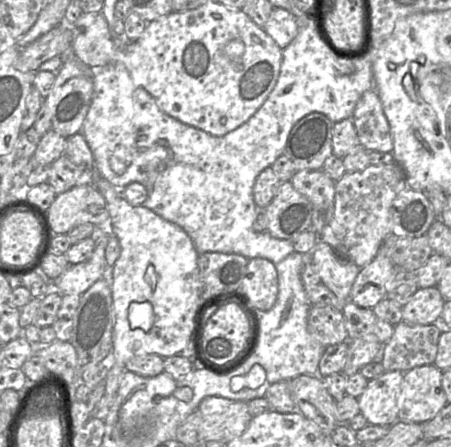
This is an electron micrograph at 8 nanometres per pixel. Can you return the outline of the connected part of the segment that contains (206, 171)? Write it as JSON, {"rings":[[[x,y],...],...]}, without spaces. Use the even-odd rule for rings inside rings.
{"rings":[[[310,18],[305,19],[305,21],[302,21],[302,26],[300,26],[297,36],[286,48],[282,50],[282,62],[277,83],[264,104],[244,125],[221,137],[211,136],[199,130],[195,130],[168,117],[159,109],[150,94],[133,82],[127,68],[122,63],[111,63],[105,67],[102,67],[101,69],[95,70],[93,97],[91,99],[90,107],[86,115],[81,133],[85,137],[93,153],[96,172],[98,175],[106,179],[117,189],[123,189],[125,186],[133,182],[142,184],[147,190],[147,200],[144,206],[184,232],[192,241],[194,248],[199,254],[206,252],[239,254],[246,257],[247,259],[265,258],[274,264],[278,264],[288,255],[294,252],[293,244],[291,240],[277,239],[268,233],[258,233],[253,230],[253,222],[255,221],[256,214],[258,210],[261,210],[257,208],[253,200],[253,185],[255,179],[263,169],[271,167],[273,162],[284,153],[286,141],[292,127],[304,116],[317,112],[324,114],[333,123],[344,119],[351,119],[355,106],[361,96],[365,92],[374,89],[372,64],[376,57],[376,53],[376,49],[371,49],[367,55],[353,60],[353,63],[355,65],[354,73],[350,75],[340,75],[333,66],[333,59],[335,56],[330,51],[323,35],[319,31],[316,20]]]}

